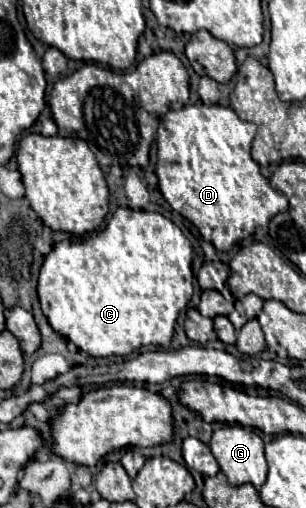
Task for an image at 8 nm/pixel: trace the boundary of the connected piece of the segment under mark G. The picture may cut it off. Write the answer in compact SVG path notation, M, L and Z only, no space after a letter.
M243 426L219 428L213 432L209 448L231 486L253 484L257 490L263 486L263 482L267 478L268 464L265 462L265 454L263 454L263 440L253 430L247 430Z

